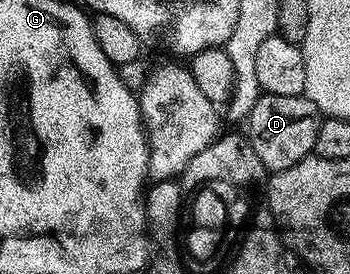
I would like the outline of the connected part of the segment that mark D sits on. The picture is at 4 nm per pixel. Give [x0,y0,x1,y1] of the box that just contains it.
[246,94,321,172]

